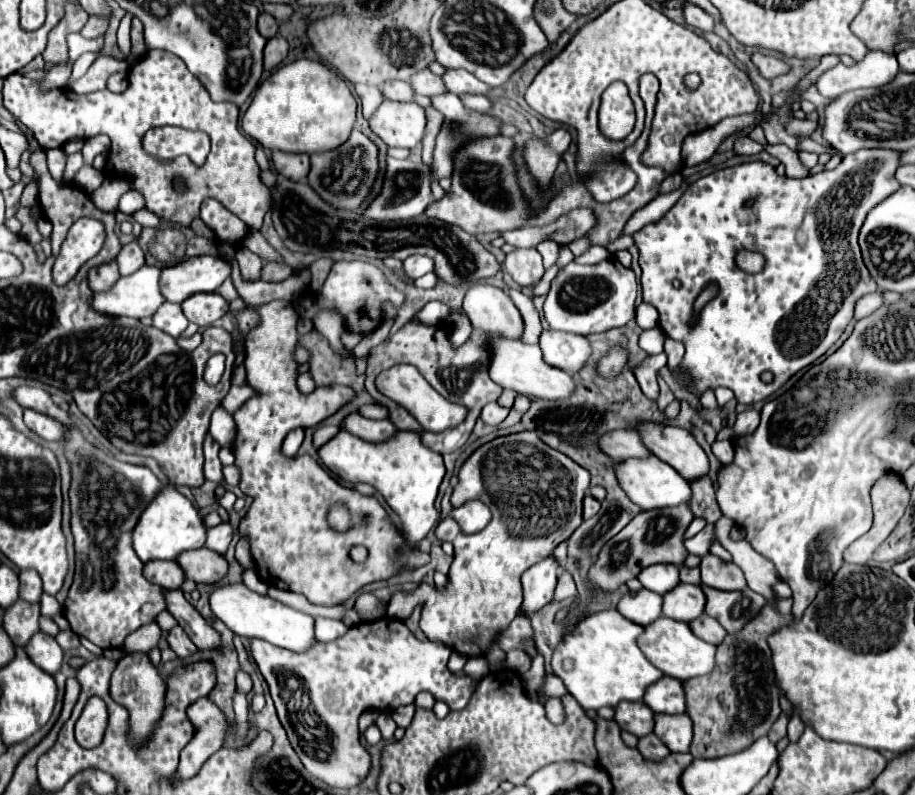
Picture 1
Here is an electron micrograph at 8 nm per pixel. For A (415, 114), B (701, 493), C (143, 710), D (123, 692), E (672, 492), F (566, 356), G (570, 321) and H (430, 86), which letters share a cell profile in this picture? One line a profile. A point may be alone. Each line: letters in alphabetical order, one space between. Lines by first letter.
A
B
C D
E
F
G
H

